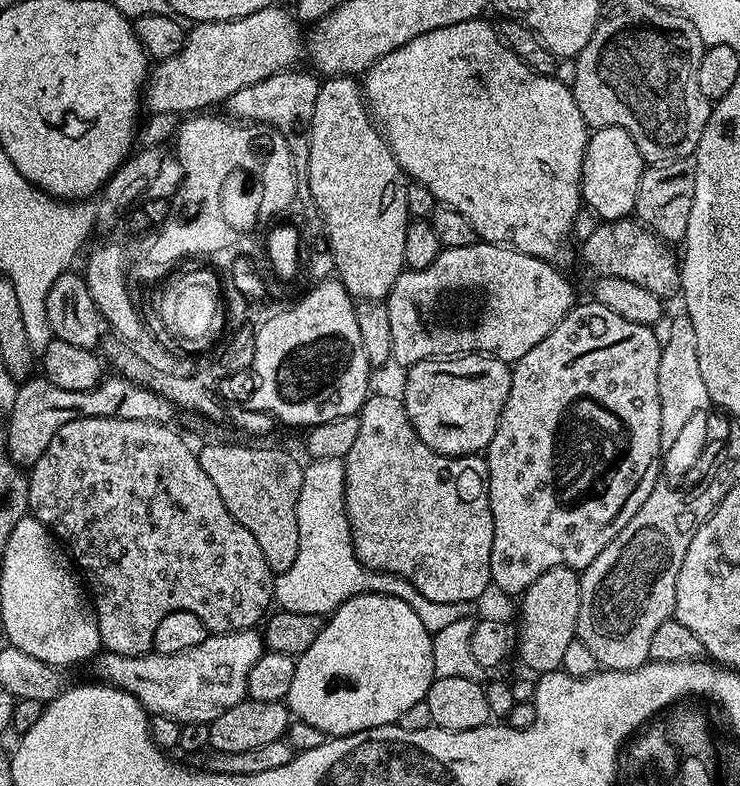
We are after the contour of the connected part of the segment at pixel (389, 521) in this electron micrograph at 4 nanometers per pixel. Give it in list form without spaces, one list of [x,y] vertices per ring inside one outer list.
[[[372,394],[365,400],[363,406],[360,407],[358,413],[358,435],[354,441],[354,446],[350,446],[350,454],[343,459],[344,461],[344,501],[346,502],[346,514],[350,522],[350,530],[352,531],[352,545],[358,554],[358,558],[368,568],[373,568],[375,572],[393,572],[402,578],[406,578],[406,582],[410,582],[416,589],[426,598],[430,598],[434,602],[466,602],[467,600],[476,602],[487,588],[492,584],[492,575],[490,574],[490,546],[494,542],[494,522],[490,514],[490,494],[488,493],[488,462],[483,455],[473,454],[470,456],[443,456],[434,450],[430,450],[430,446],[426,446],[426,442],[422,442],[422,438],[418,438],[418,434],[414,430],[414,426],[410,422],[410,418],[404,409],[403,399],[397,398],[392,394]]]

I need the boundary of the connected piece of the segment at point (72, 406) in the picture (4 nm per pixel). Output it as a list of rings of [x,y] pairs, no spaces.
[[[119,374],[105,375],[90,390],[62,390],[62,386],[55,386],[43,376],[34,376],[17,387],[12,408],[6,413],[8,453],[16,464],[31,466],[42,458],[46,446],[50,446],[50,438],[54,438],[66,422],[74,422],[78,418],[122,418],[171,425],[172,412],[174,406],[166,397]]]

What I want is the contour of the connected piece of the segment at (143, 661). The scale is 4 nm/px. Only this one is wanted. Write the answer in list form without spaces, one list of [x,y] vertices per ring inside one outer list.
[[[259,631],[222,632],[210,634],[198,646],[182,650],[182,654],[123,656],[101,651],[95,664],[100,675],[97,677],[103,683],[138,698],[152,716],[174,718],[181,724],[211,724],[218,714],[247,697],[246,678],[250,678],[254,662],[258,662],[265,651]]]

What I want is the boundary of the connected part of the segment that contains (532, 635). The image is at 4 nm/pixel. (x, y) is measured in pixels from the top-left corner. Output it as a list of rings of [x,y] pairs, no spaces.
[[[554,566],[546,574],[538,574],[534,582],[519,597],[520,637],[515,637],[514,648],[520,651],[520,660],[532,674],[554,672],[560,668],[562,653],[576,639],[578,606],[580,605],[580,572],[575,568]]]

